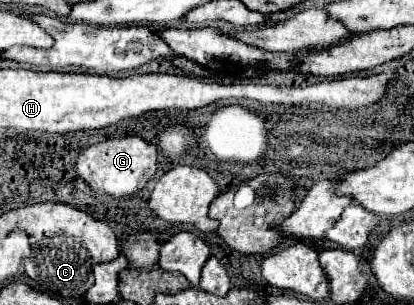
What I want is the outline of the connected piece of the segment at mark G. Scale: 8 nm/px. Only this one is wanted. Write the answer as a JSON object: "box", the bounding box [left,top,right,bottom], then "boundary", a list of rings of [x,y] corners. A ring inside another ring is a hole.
{"box":[76,135,158,199],"boundary":[[[126,135],[118,139],[106,139],[82,151],[76,161],[76,171],[78,171],[78,177],[84,179],[96,195],[126,199],[136,195],[154,177],[156,157],[158,157],[158,151],[152,143],[136,135]]]}

